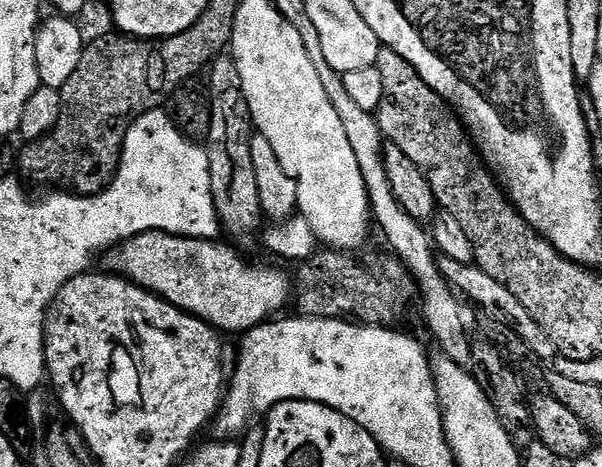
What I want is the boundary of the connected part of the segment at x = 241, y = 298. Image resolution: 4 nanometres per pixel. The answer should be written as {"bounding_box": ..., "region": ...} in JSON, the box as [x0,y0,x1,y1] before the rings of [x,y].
{"bounding_box":[109,232,291,333],"region":[[[144,232],[130,240],[122,240],[116,248],[109,249],[110,273],[116,274],[126,280],[133,281],[139,287],[153,292],[161,299],[190,312],[205,323],[217,329],[218,333],[225,332],[251,332],[273,315],[276,315],[289,300],[291,300],[291,276],[281,268],[272,268],[269,264],[252,264],[244,260],[235,249],[234,245],[220,244],[220,239],[193,240],[190,236],[172,236],[170,232]]]}

